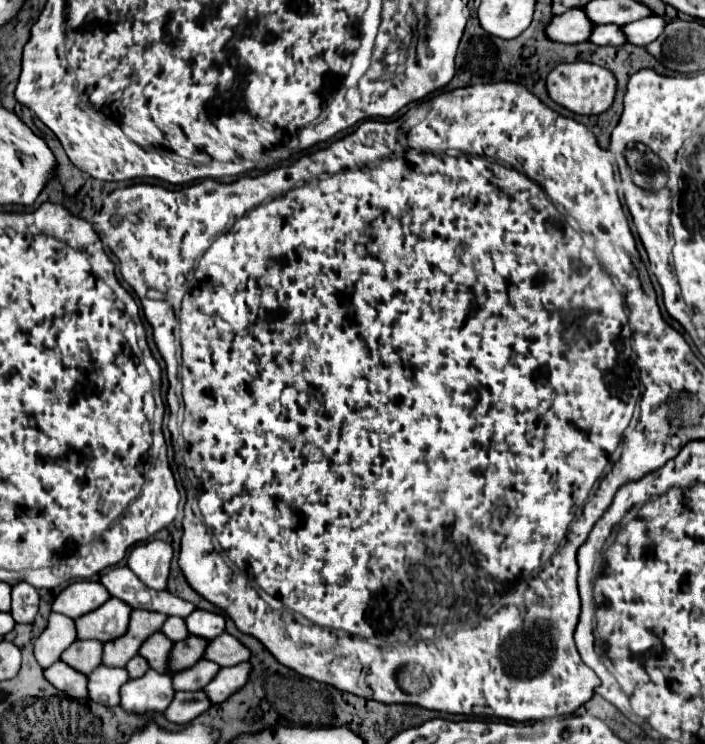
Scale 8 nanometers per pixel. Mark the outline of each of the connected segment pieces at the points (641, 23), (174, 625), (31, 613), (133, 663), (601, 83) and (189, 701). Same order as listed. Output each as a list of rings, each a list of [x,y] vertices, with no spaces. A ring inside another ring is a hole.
[[[652,14],[652,16],[646,16],[646,18],[636,20],[632,24],[626,24],[624,34],[628,36],[630,44],[648,46],[650,42],[654,42],[660,36],[660,32],[664,32],[666,24],[668,24],[668,20],[664,16]]]
[[[180,616],[168,618],[166,624],[164,624],[164,628],[162,628],[160,632],[164,632],[164,634],[166,634],[170,640],[174,640],[174,642],[188,638],[188,628],[186,628],[186,624],[184,624],[184,620],[182,620]]]
[[[18,582],[12,588],[12,616],[20,624],[30,624],[34,622],[40,606],[40,596],[34,586],[28,582]]]
[[[138,654],[138,656],[134,656],[134,658],[126,664],[126,670],[128,670],[130,678],[140,678],[140,676],[144,676],[144,672],[150,670],[150,666],[148,666],[148,660],[144,660],[144,658]]]
[[[572,62],[572,64],[558,64],[546,78],[548,94],[554,102],[564,106],[576,114],[602,114],[606,112],[616,96],[616,78],[608,68],[602,68],[592,62]]]
[[[198,690],[198,692],[176,692],[172,704],[166,708],[164,714],[170,722],[188,724],[212,706],[212,702],[208,702],[208,700],[210,698],[202,690]]]

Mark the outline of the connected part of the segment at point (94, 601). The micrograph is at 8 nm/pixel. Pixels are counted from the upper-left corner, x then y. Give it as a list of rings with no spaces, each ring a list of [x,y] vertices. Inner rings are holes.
[[[80,580],[80,582],[66,586],[56,596],[52,610],[76,620],[76,618],[100,608],[108,598],[110,598],[110,592],[104,588],[104,584],[92,582],[92,580]]]

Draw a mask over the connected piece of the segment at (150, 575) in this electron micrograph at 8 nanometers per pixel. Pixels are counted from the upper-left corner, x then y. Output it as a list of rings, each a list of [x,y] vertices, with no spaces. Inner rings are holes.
[[[150,540],[146,544],[138,544],[128,558],[128,568],[154,590],[164,590],[170,574],[172,546],[164,540]]]

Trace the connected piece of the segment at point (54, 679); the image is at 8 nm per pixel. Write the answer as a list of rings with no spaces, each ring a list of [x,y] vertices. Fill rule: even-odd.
[[[58,660],[50,668],[46,668],[44,676],[50,684],[54,684],[56,688],[60,688],[62,692],[66,692],[72,698],[86,698],[88,696],[88,678],[82,672],[72,670],[62,660]]]

